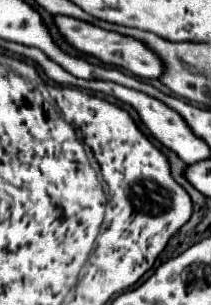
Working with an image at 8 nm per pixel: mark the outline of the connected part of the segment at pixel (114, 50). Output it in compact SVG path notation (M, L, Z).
M55 16L55 22L57 22L63 38L79 52L91 54L91 56L103 60L105 64L119 66L123 70L129 70L135 76L141 76L141 78L161 78L163 76L163 70L165 70L163 60L159 58L159 54L155 54L151 48L147 48L145 42L131 38L131 36L117 34L117 32L109 32L105 28L99 28L95 24L89 24L89 22L77 20L77 18L69 18L69 16Z

